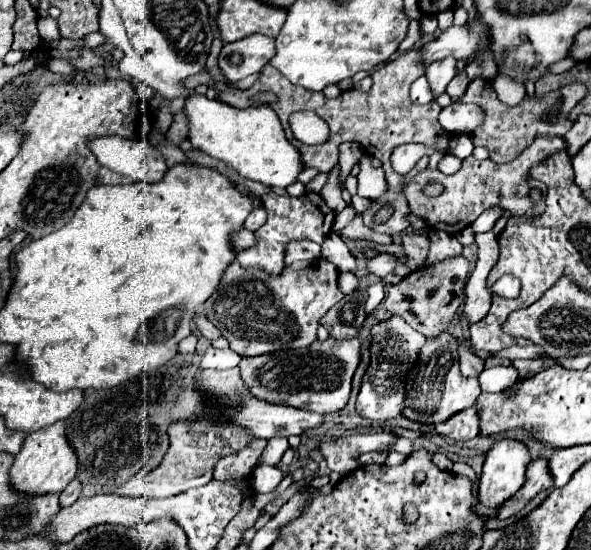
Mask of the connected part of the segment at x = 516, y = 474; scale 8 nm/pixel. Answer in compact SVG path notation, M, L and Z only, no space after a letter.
M502 438L496 440L496 444L488 450L486 454L486 462L484 462L484 470L480 476L480 488L478 488L478 512L484 516L496 516L498 506L510 498L524 482L524 474L526 468L530 466L530 452L528 446L520 440L512 440L512 438Z

